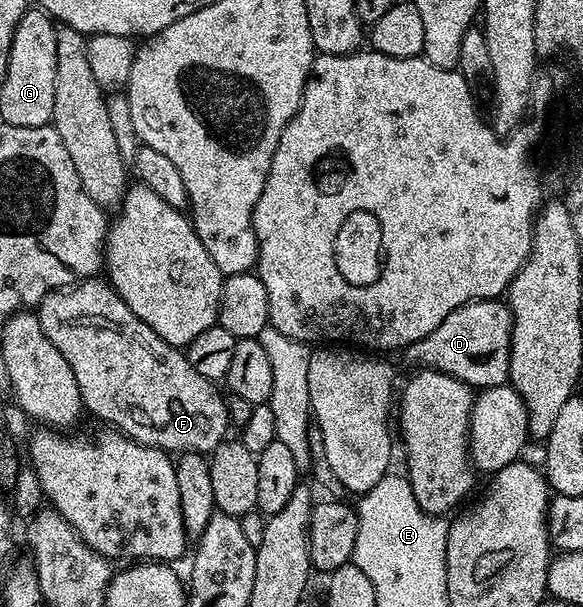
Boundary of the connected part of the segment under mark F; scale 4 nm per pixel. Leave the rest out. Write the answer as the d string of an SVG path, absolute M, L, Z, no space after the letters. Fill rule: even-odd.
M81 279L66 288L51 291L41 300L40 305L36 306L35 312L43 327L43 335L47 335L47 339L51 339L51 343L55 343L59 355L63 355L63 359L67 359L68 365L71 366L71 372L75 375L75 383L79 383L82 406L88 412L90 409L99 420L106 421L109 424L106 426L112 427L116 432L124 433L125 436L139 442L140 445L164 449L170 455L180 455L186 452L209 455L222 441L226 440L228 433L225 432L231 429L229 406L223 395L221 398L221 393L217 390L220 388L214 382L203 379L203 375L199 375L199 371L195 371L195 367L191 367L191 363L178 346L168 345L163 339L159 339L159 335L155 335L155 331L151 331L151 327L147 327L147 323L143 323L143 319L139 319L139 315L135 315L135 311L131 311L131 307L127 307L127 303L123 303L123 299L119 299L119 295L113 290L113 286L109 284L108 280Z

